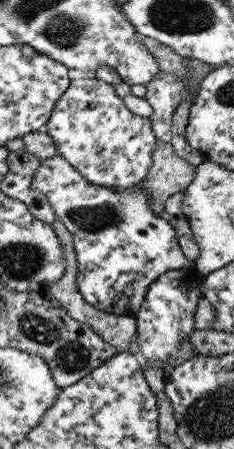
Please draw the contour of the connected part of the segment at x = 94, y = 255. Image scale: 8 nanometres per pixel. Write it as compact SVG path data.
M58 153L50 159L42 160L31 180L31 187L45 193L48 203L55 211L55 217L62 221L72 234L76 262L78 262L76 283L84 300L105 311L106 314L132 318L137 315L148 286L160 274L170 270L195 269L195 262L190 261L184 255L182 247L178 245L176 229L170 225L164 213L156 215L150 209L150 195L142 189L141 183L136 185L137 187L120 191L120 189L90 184Z

